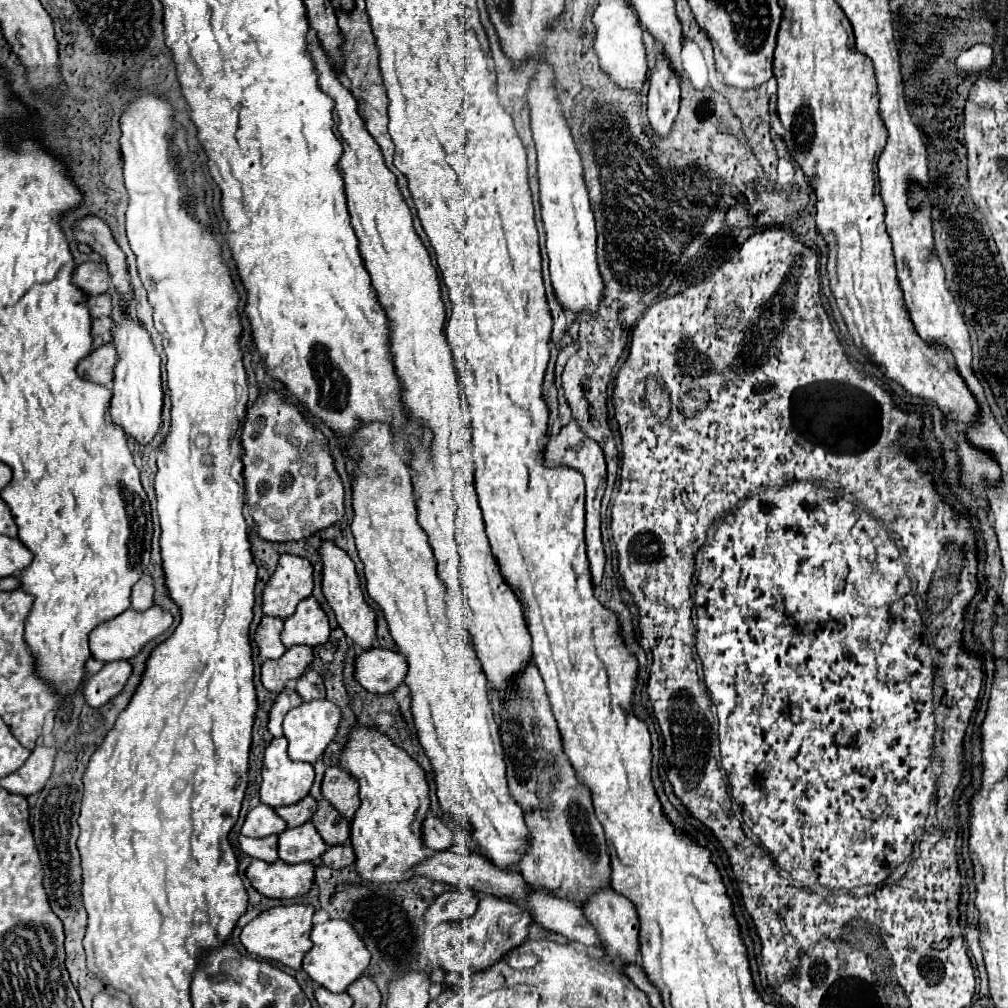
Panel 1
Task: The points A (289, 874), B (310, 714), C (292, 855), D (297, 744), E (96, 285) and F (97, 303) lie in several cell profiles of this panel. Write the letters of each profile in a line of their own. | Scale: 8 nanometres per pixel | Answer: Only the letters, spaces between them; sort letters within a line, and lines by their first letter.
A
B D
C
E
F

